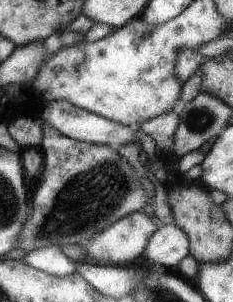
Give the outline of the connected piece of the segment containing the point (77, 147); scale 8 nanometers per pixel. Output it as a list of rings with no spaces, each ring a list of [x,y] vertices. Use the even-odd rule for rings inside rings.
[[[42,123],[43,141],[39,146],[42,152],[42,174],[39,176],[39,188],[33,195],[33,208],[29,209],[29,217],[23,223],[23,229],[17,237],[17,247],[29,255],[41,247],[61,247],[63,245],[79,245],[87,247],[87,243],[103,229],[131,213],[140,212],[147,203],[147,193],[141,185],[141,176],[129,161],[122,157],[117,149],[109,145],[89,144],[64,137],[51,125]]]

